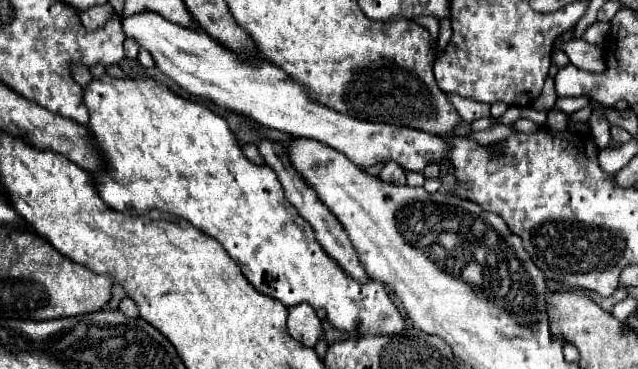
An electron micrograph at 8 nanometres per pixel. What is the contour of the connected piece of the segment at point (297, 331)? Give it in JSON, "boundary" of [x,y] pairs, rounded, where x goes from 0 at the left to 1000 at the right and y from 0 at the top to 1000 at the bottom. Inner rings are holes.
{"boundary":[[[481,821],[453,832],[450,886],[453,886],[453,908],[459,919],[472,924],[478,940],[494,940],[494,930],[500,924],[500,908],[506,897],[494,837]]]}

